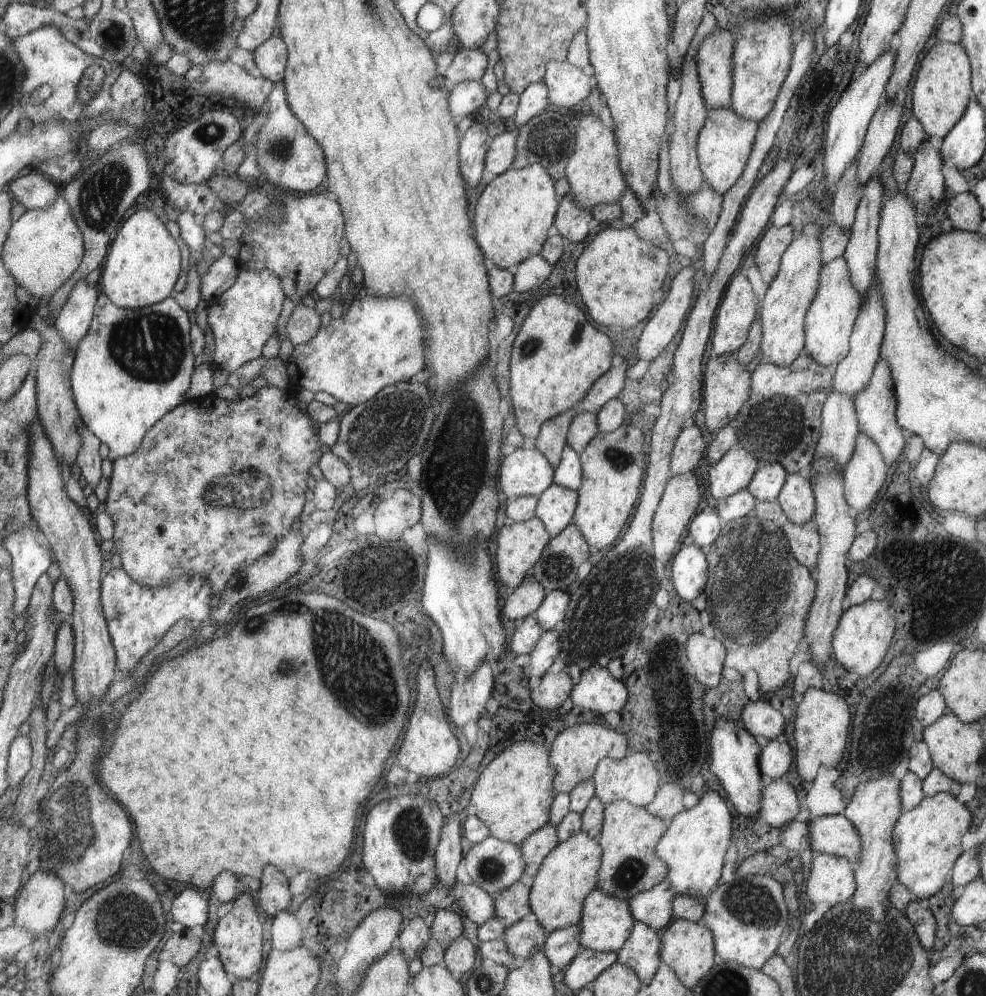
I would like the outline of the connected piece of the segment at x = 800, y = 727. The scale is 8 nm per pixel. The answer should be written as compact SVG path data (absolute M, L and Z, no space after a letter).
M809 688L805 694L799 698L801 702L797 704L797 716L795 716L795 732L793 736L797 738L797 756L795 756L795 766L797 774L805 782L813 782L819 774L819 770L833 770L837 762L841 760L843 748L845 748L845 738L847 738L847 728L849 728L849 712L847 704L843 702L841 696L829 694Z

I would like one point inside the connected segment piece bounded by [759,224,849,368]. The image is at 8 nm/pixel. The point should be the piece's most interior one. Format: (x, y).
(783, 307)

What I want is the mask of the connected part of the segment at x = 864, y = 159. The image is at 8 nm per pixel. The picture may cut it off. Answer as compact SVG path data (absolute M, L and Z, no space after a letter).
M883 102L873 114L865 132L863 148L857 154L857 182L861 184L861 190L871 178L875 178L877 166L889 152L899 128L899 116L901 116L899 102L895 104Z

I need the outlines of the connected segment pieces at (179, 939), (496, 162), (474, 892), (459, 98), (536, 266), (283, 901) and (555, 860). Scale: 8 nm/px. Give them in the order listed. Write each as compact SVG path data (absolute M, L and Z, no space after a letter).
M185 928L179 934L173 934L165 946L163 952L159 954L159 962L167 964L177 964L177 966L187 966L197 952L201 950L201 938L197 938L191 928Z
M505 132L497 138L491 140L491 148L487 154L487 172L503 176L513 168L513 162L517 160L517 142L519 136L515 136L513 132Z
M471 882L471 884L461 884L457 886L461 888L459 892L455 892L455 896L459 896L457 904L459 908L467 914L467 918L471 918L475 924L479 924L479 928L483 924L487 924L489 920L497 918L497 908L495 908L495 898L491 892L487 892L483 886Z
M463 82L451 92L451 110L457 118L469 118L487 102L481 82Z
M533 256L519 264L515 272L515 292L525 294L527 290L539 288L553 272L553 264L545 256Z
M275 866L267 868L261 878L261 890L257 892L257 898L267 916L273 918L279 910L287 910L291 906L291 892L289 892L289 876Z
M581 832L571 840L559 844L543 862L539 874L533 882L531 908L537 922L553 934L557 930L567 930L579 926L585 918L585 900L599 888L603 868L603 846L589 832Z

